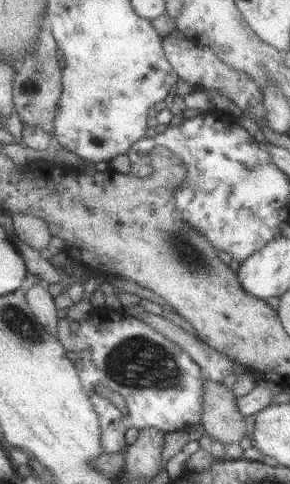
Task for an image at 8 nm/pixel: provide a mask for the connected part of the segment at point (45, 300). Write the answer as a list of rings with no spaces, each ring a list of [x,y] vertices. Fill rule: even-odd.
[[[47,283],[44,285],[34,284],[31,288],[25,291],[26,301],[29,308],[32,310],[37,322],[47,331],[52,337],[56,337],[56,308],[54,308],[53,297],[46,290]]]

